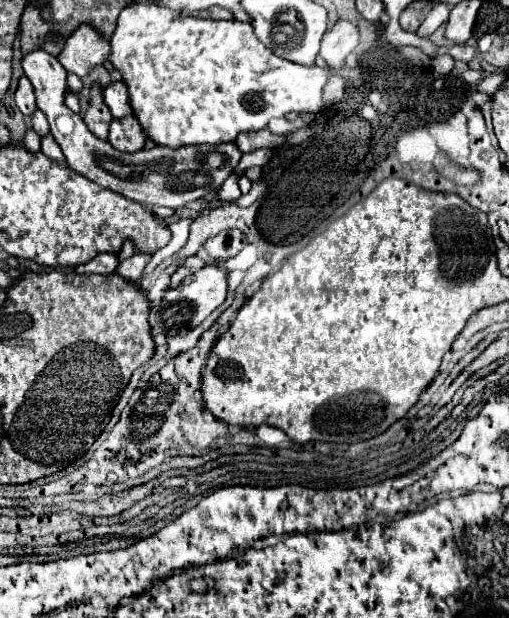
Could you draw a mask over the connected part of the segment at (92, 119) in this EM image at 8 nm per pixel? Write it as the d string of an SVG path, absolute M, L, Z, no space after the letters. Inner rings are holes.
M95 83L93 91L91 91L91 105L89 105L89 111L85 115L85 125L89 127L89 131L99 135L101 139L107 139L109 137L109 123L111 123L111 119L113 119L111 111L103 103L103 91Z

